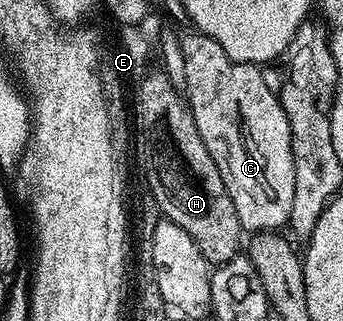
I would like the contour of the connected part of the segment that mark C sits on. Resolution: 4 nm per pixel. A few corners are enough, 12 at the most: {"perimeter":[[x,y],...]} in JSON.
{"perimeter":[[180,35],[195,128],[245,232],[290,225],[291,124],[263,69]]}

